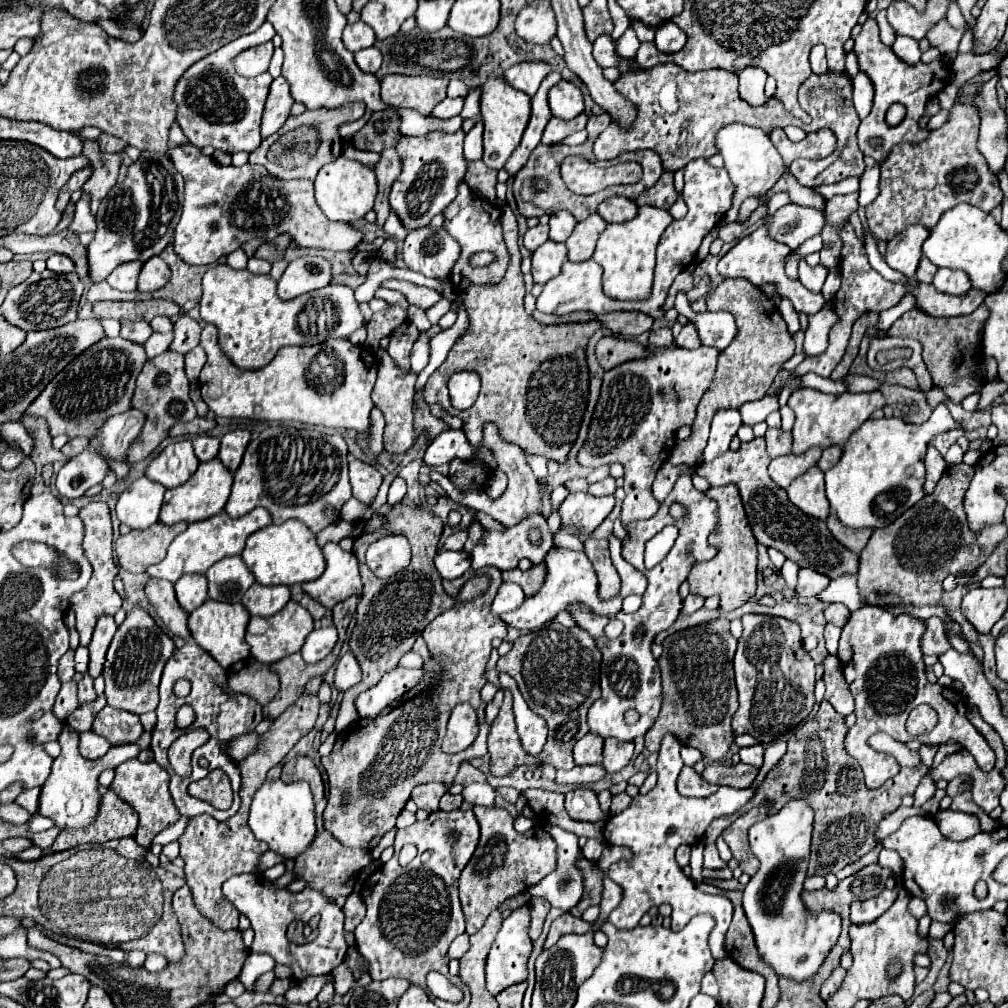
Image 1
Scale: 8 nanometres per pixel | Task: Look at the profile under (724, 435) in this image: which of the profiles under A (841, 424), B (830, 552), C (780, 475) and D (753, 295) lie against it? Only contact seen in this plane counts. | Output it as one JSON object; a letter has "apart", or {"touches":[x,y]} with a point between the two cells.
{"A":"apart","B":{"touches":[716,457]},"C":"apart","D":{"touches":[710,425]}}

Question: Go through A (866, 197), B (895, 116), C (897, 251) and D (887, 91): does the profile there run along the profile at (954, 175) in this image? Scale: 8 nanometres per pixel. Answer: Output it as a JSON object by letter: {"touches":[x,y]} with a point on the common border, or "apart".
{"A":{"touches":[878,186]},"B":"apart","C":{"touches":[908,227]},"D":{"touches":[907,143]}}

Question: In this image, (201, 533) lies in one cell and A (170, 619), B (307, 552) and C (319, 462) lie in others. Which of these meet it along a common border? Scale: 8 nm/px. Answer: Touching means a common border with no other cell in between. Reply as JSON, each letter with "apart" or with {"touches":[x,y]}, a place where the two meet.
{"A":{"touches":[162,578]},"B":{"touches":[253,534]},"C":{"touches":[250,511]}}

